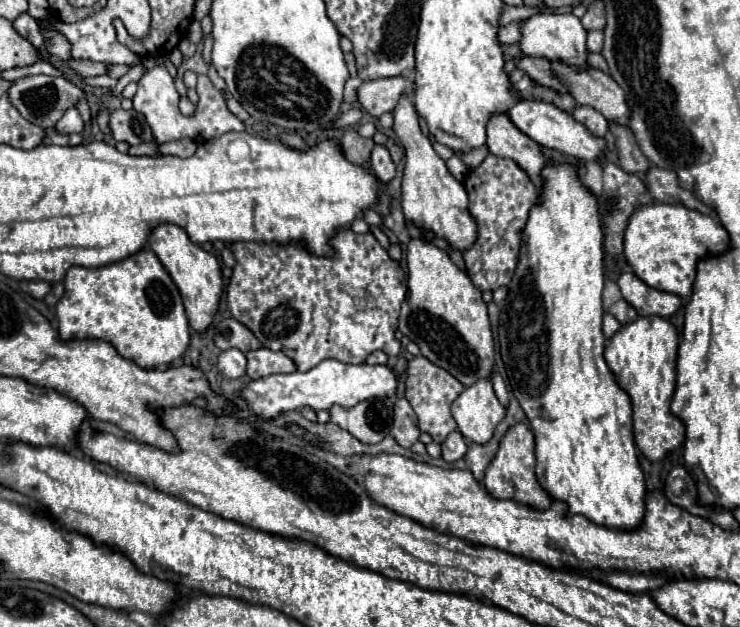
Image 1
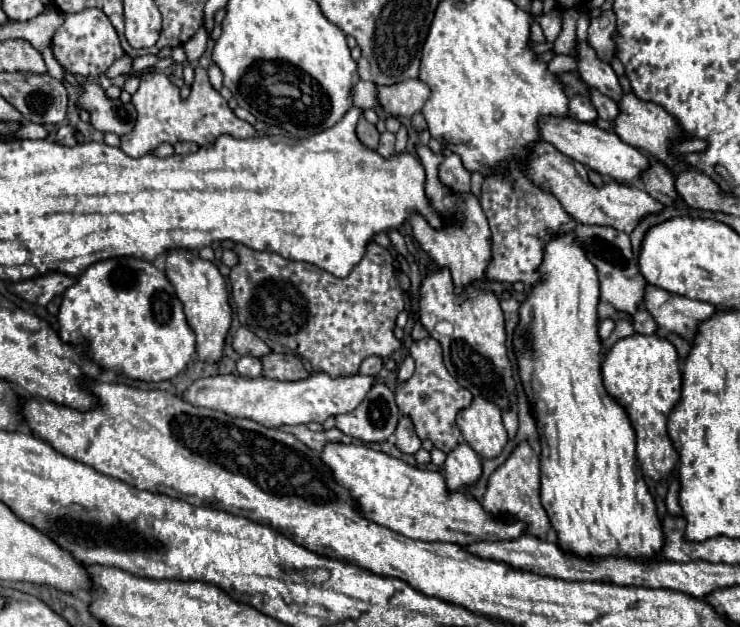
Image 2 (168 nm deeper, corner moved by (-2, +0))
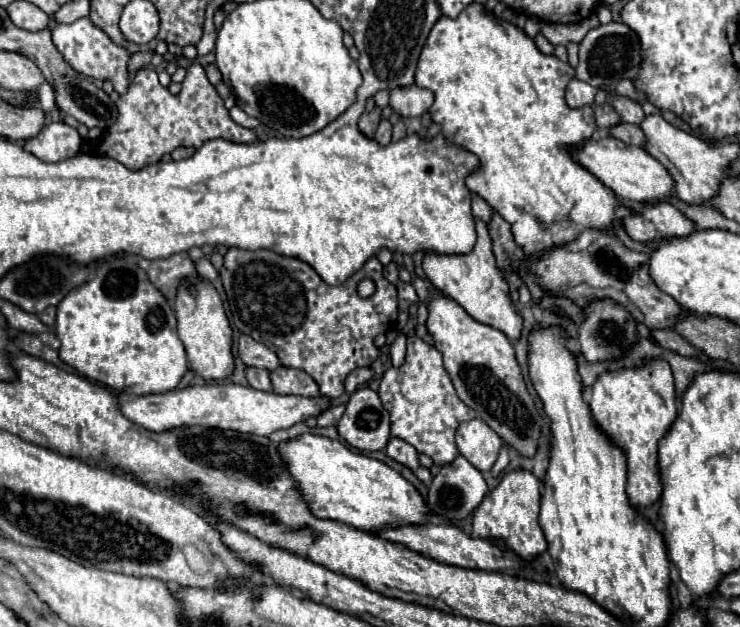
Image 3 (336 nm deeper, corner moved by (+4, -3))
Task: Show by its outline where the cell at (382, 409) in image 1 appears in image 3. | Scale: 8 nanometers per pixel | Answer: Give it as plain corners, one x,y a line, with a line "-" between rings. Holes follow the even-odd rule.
369,387
357,389
347,403
347,411
337,423
339,435
359,451
385,449
389,441
389,413

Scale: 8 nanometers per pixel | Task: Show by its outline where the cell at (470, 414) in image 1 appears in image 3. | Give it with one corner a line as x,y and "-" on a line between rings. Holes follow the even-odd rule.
481,419
461,423
457,429
459,453
481,473
491,471
499,457
501,439
499,435

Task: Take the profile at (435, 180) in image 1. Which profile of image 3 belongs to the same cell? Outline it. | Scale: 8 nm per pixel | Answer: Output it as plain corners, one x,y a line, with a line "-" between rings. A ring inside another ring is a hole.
477,219
477,243
469,255
435,255
427,253
423,259
423,271
431,279
431,283
443,291
449,299
457,301
475,321
491,325
503,331
511,341
521,337
523,317
517,305
511,301
509,285
495,263
495,255
491,249
491,237
487,225

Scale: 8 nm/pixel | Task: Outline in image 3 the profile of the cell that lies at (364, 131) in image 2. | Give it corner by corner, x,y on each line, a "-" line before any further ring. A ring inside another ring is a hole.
375,105
373,111
365,111
365,113
361,115
361,119
359,119
359,129
361,129
365,135
373,137
375,131
377,131
379,121
381,121
381,107

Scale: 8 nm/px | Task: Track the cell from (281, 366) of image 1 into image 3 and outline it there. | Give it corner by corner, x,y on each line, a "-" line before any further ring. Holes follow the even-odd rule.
279,367
271,371
271,383
273,391
279,395
301,395
301,397
319,397
319,387
301,369
287,369

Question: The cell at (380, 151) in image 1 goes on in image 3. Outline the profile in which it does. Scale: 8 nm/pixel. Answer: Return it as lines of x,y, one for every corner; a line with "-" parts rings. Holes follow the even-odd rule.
383,119
379,123
379,129
375,133
375,141
381,143
381,145
387,145
391,141
391,123
389,123
389,119

